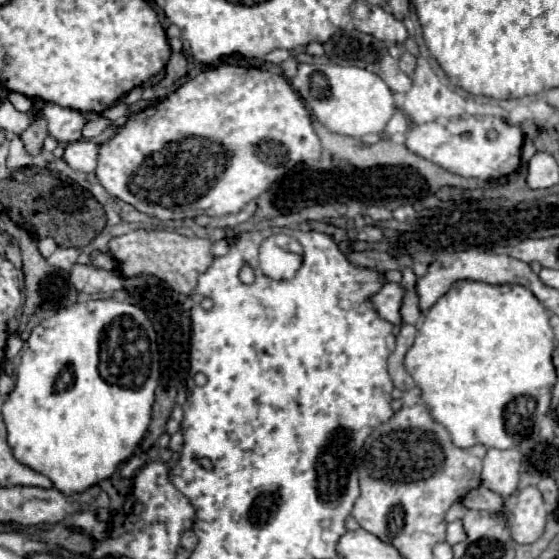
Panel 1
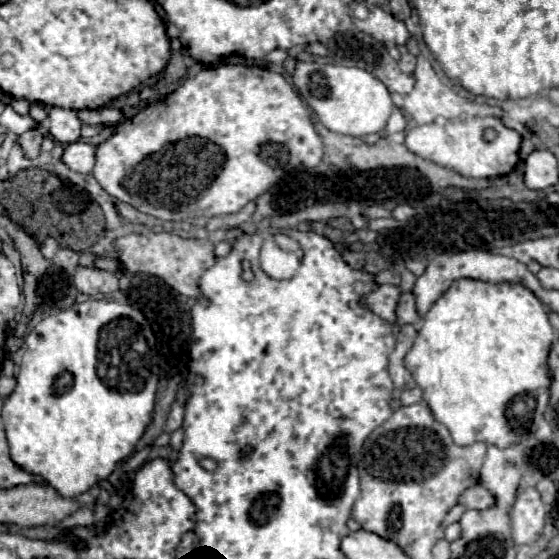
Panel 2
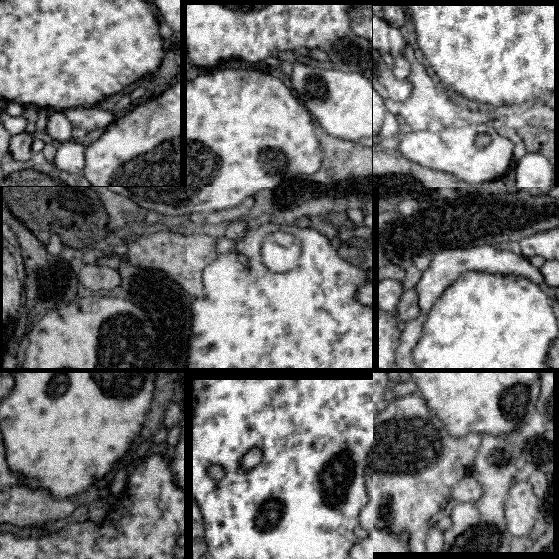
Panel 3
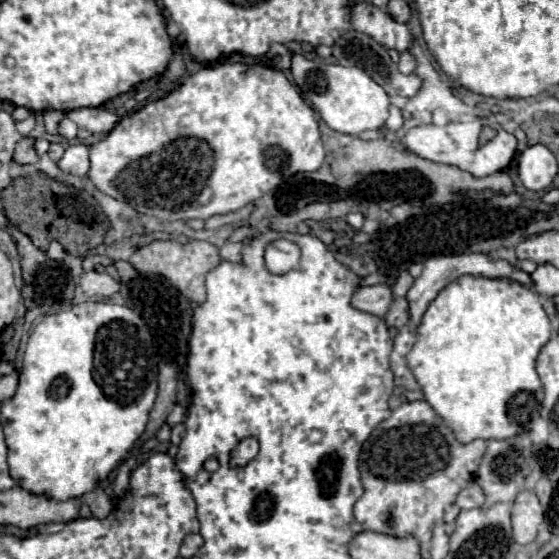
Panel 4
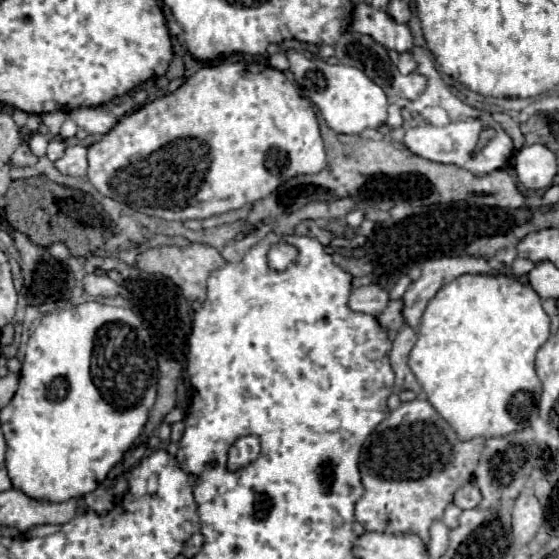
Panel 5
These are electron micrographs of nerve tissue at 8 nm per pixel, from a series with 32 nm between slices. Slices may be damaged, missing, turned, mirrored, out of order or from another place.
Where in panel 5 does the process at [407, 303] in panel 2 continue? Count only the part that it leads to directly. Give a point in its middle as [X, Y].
[392, 319]

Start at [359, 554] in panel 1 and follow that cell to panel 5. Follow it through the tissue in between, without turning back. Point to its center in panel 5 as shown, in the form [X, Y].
[389, 556]

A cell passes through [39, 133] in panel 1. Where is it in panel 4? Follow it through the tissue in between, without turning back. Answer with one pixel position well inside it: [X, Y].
[25, 154]

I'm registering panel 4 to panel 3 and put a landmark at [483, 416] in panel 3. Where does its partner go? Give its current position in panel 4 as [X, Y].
[489, 424]

